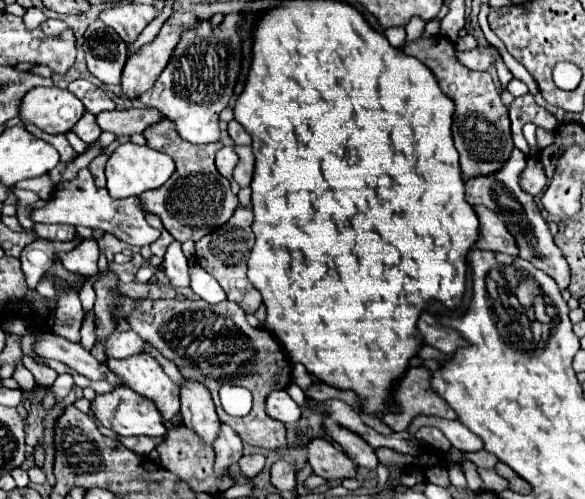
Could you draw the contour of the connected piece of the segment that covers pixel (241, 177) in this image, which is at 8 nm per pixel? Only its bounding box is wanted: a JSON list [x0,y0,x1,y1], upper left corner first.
[233,147,253,187]

